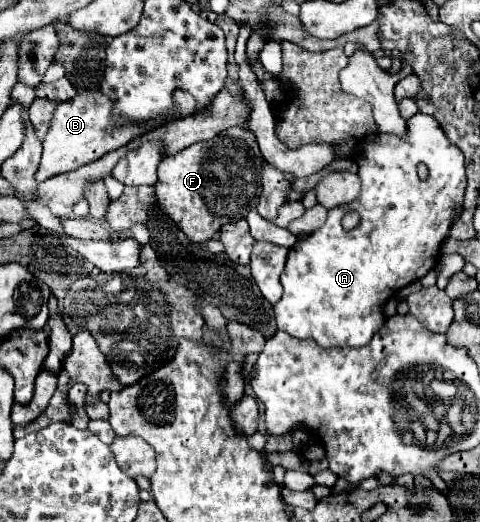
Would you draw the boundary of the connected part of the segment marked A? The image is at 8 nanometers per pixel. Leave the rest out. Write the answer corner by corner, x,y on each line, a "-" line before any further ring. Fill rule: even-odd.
416,113
406,127
408,131
402,137
380,133
374,141
370,141
370,145
366,145
356,159
362,185
356,201
330,209
326,223
308,237
298,239
290,249
286,269
282,273
284,295
274,305
278,329
296,339
310,337
320,347
362,347
386,321
380,311
382,305
408,283
422,279
438,263
440,247
446,241
454,221
454,209
464,203
464,157
462,151
446,139
446,133
434,117
-
420,163
428,167
426,179
418,177
-
346,211
358,211
362,217
360,225
352,231
344,231
342,227
342,217

